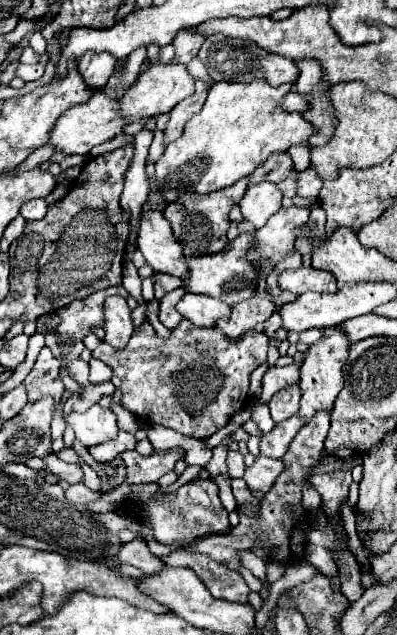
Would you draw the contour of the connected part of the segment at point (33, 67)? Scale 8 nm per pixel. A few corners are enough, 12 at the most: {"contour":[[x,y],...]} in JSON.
{"contour":[[18,64],[16,76],[24,82],[38,80],[44,74],[44,66]]}

